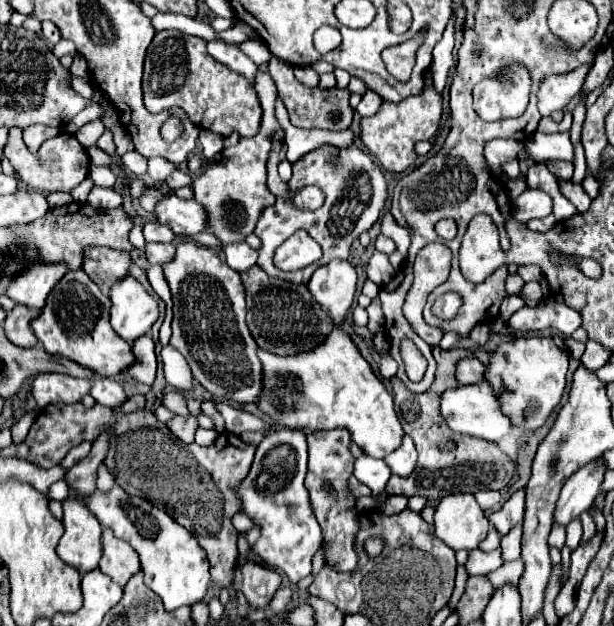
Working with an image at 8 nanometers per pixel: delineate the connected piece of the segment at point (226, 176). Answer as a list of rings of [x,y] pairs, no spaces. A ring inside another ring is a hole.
[[[258,71],[254,77],[254,87],[260,97],[260,105],[264,109],[262,115],[262,125],[258,135],[240,139],[236,147],[222,149],[216,153],[212,159],[208,159],[198,177],[192,181],[192,191],[194,199],[200,201],[208,209],[208,217],[212,221],[212,233],[222,241],[222,243],[242,243],[248,235],[254,233],[256,221],[260,217],[260,209],[268,207],[276,197],[268,193],[264,181],[266,181],[266,165],[264,161],[268,159],[268,147],[272,145],[272,133],[280,127],[274,115],[274,101],[276,101],[276,83],[272,81],[270,73]]]

